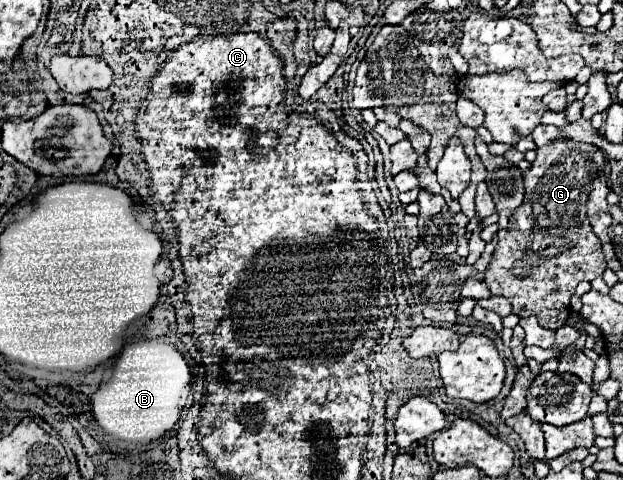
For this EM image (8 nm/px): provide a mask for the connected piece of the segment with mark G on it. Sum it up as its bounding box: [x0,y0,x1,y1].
[484,136,606,328]

